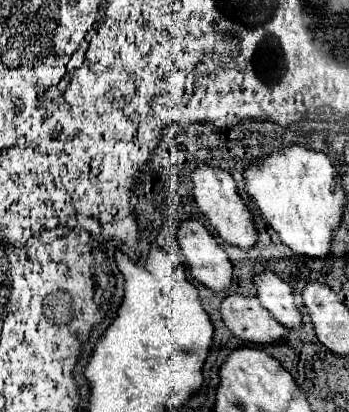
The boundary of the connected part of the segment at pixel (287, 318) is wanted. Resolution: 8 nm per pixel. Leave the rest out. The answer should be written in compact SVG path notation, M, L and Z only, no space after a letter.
M263 271L255 277L257 299L265 309L273 313L273 317L287 329L301 329L301 311L295 305L293 289L273 271Z

